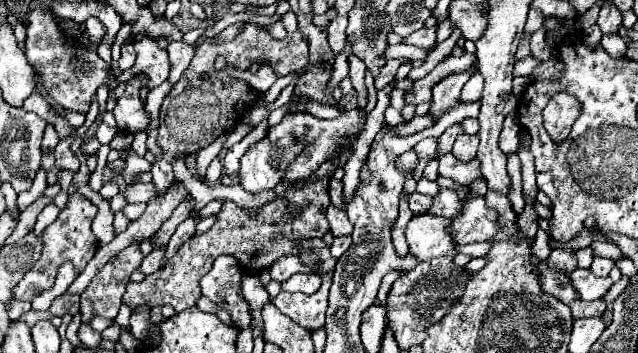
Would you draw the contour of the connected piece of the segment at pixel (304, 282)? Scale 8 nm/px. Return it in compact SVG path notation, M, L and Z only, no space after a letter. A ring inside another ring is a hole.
M297 272L291 278L287 278L285 282L281 282L281 290L287 292L303 292L303 294L315 294L321 286L321 278L315 274L303 274Z

